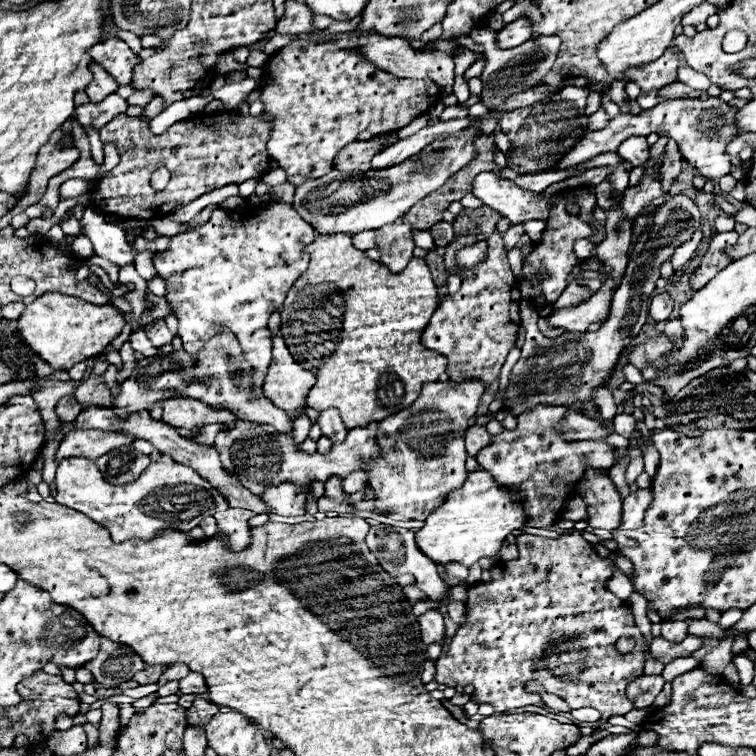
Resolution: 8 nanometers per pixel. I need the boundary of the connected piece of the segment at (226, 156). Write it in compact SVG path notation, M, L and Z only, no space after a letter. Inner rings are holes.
M227 110L227 112L217 112L217 114L197 114L193 118L175 122L173 126L167 128L167 132L163 134L153 134L149 128L149 120L147 118L131 118L127 114L119 114L115 116L115 120L107 122L101 128L101 142L115 142L117 152L121 156L119 164L113 168L111 174L103 176L101 180L97 180L97 184L93 186L93 206L105 214L113 214L119 218L139 218L139 220L151 220L157 216L165 216L169 212L173 212L177 206L185 206L191 200L199 198L205 192L211 192L215 188L221 188L225 184L241 184L249 178L259 178L267 172L267 162L269 162L269 154L267 154L267 144L269 140L269 120L261 114L257 118L251 116L243 116L239 112ZM165 166L171 172L171 180L167 184L165 190L153 190L151 188L151 174Z

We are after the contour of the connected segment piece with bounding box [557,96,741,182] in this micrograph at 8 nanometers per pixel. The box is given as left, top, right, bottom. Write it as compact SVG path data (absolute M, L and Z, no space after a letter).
M677 98L677 100L665 100L659 102L651 110L643 110L639 116L631 114L619 114L615 116L607 128L597 132L587 132L587 136L557 164L557 168L571 168L581 162L587 162L603 152L615 152L619 144L629 136L647 136L651 132L657 132L659 136L671 136L679 148L683 158L699 170L707 180L717 182L721 176L729 174L729 154L725 152L727 144L739 136L741 132L735 128L735 110L721 98Z

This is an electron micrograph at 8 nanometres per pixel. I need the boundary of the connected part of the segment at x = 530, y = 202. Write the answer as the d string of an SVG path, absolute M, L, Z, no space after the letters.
M481 172L479 176L475 176L473 196L477 196L483 204L501 212L505 218L511 220L511 224L523 224L523 220L531 220L531 218L547 220L547 216L549 216L549 198L537 198L535 192L521 190L515 182L505 180L505 178L497 178L493 172Z

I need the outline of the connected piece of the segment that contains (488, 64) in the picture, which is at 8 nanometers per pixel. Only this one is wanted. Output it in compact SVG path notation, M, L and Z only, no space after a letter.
M479 26L471 32L471 38L483 46L483 58L485 58L485 68L481 74L481 82L483 82L483 90L481 90L481 102L485 104L485 108L497 108L499 104L503 104L503 100L511 94L517 94L521 90L529 90L533 84L539 84L547 72L553 68L559 46L561 46L561 38L551 34L551 36L537 36L527 40L525 44L517 46L517 48L499 48L495 44L495 30L491 30L489 26Z

